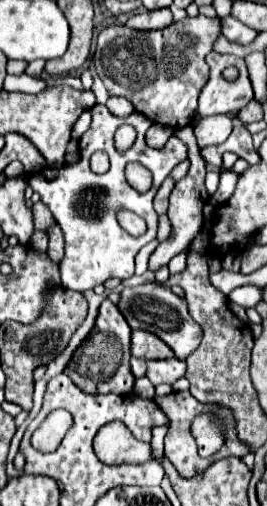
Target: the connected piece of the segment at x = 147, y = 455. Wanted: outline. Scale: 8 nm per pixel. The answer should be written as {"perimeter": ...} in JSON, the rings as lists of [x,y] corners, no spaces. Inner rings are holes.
{"perimeter":[[[121,421],[107,423],[95,437],[95,455],[107,465],[119,463],[145,463],[151,461],[151,445],[143,441],[131,441],[131,433],[123,433]]]}

